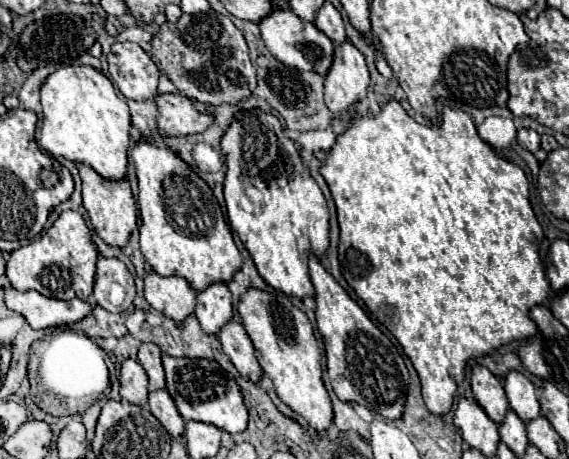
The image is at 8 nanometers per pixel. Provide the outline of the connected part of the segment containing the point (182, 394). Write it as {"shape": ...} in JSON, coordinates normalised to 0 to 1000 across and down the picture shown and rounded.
{"shape":[[[285,773],[285,795],[292,808],[292,847],[327,917],[337,913],[373,922],[408,948],[425,943],[436,930],[436,891],[429,882],[425,852],[411,821],[401,808],[394,808],[383,786]]]}

